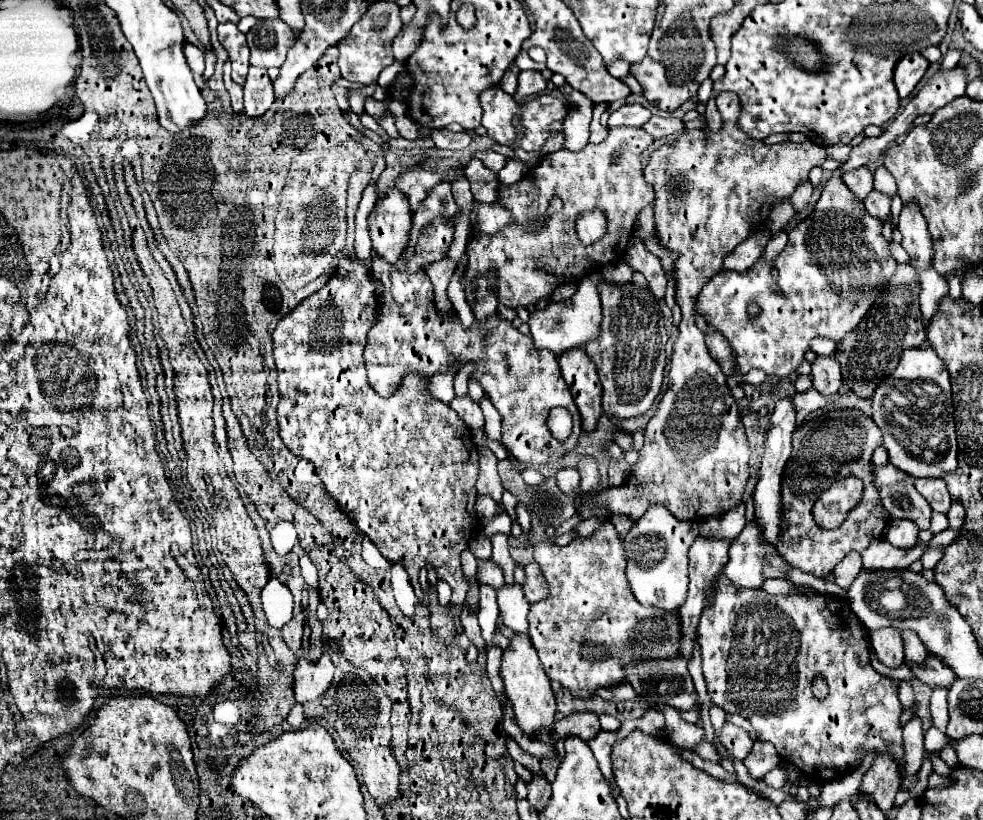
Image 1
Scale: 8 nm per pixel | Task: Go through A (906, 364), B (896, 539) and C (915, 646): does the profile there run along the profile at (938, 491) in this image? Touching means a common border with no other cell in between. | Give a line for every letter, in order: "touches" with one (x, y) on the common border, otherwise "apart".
A: touches (929, 478)
B: apart
C: apart

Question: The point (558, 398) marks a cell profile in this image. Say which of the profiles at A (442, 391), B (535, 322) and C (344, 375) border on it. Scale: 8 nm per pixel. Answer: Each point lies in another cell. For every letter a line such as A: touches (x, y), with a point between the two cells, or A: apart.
A: touches (443, 370)
B: touches (543, 348)
C: touches (366, 344)

